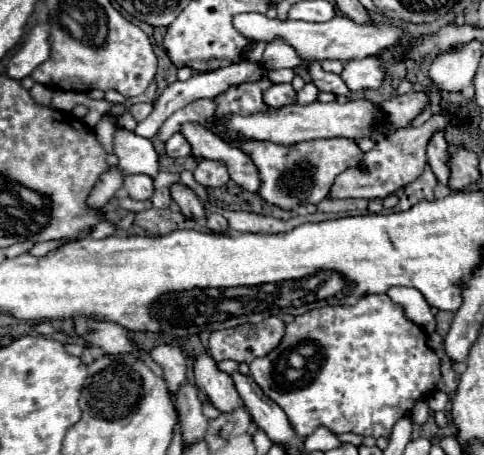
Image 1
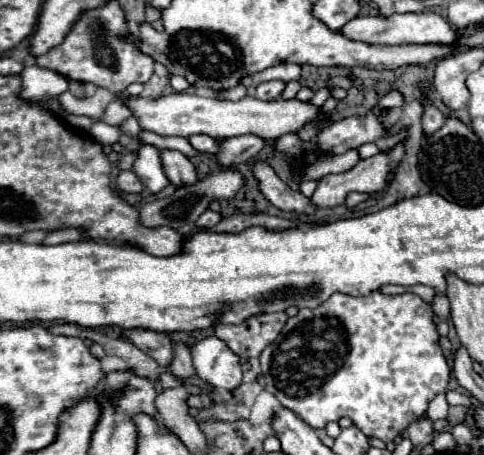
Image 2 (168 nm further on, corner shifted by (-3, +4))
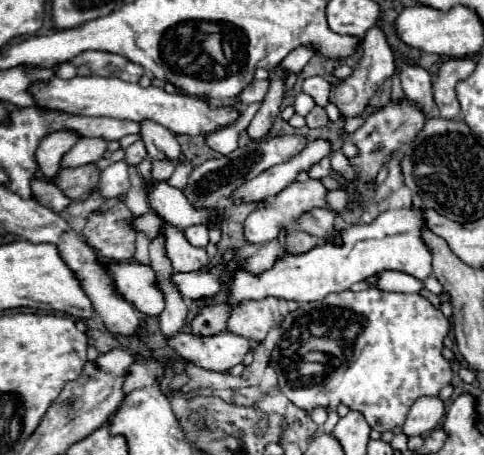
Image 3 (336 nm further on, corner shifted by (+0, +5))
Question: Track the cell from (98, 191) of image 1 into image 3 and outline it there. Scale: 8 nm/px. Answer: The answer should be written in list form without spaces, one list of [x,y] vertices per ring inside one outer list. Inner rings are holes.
[[[135,141],[133,145],[129,145],[125,149],[125,163],[127,165],[139,165],[145,157],[147,157],[147,149],[145,149],[143,141]]]

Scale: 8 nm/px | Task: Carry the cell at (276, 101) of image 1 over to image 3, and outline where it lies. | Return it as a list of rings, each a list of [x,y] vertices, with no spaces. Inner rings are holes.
[[[251,81],[249,87],[245,87],[239,93],[239,103],[249,105],[249,103],[259,103],[265,97],[265,91],[269,89],[269,81]]]

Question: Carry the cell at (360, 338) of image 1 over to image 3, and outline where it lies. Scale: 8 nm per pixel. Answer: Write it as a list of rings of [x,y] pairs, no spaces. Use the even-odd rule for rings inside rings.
[[[365,289],[359,293],[341,291],[327,295],[323,301],[305,303],[285,317],[283,335],[271,353],[271,365],[279,375],[281,393],[297,407],[305,411],[323,407],[329,411],[345,403],[349,409],[361,411],[371,429],[381,433],[393,431],[405,423],[415,399],[421,395],[437,395],[451,383],[451,363],[441,355],[449,327],[449,319],[417,293],[405,295],[381,289]],[[311,351],[315,351],[315,359],[307,355]]]

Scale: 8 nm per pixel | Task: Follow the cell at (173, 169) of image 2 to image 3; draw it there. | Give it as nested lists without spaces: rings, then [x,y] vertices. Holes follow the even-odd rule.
[[[143,119],[139,125],[141,125],[139,135],[151,159],[177,159],[177,161],[181,159],[181,147],[169,129],[149,119]]]

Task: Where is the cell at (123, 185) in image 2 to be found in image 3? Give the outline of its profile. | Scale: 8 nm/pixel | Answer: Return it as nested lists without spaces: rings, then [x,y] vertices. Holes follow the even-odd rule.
[[[117,161],[117,163],[111,163],[105,171],[101,171],[97,191],[101,193],[103,199],[113,199],[113,197],[125,195],[129,191],[127,163],[125,161]]]

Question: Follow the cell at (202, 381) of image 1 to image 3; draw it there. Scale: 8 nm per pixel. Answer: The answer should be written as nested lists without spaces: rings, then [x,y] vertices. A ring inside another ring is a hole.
[[[231,331],[209,339],[197,339],[191,333],[175,333],[165,337],[165,341],[183,359],[211,371],[227,371],[229,367],[241,363],[245,353],[251,349],[251,339]]]

